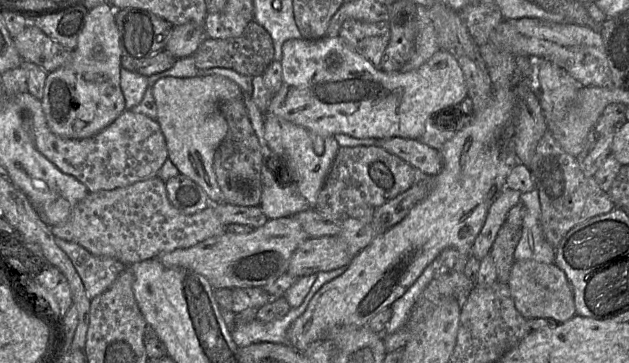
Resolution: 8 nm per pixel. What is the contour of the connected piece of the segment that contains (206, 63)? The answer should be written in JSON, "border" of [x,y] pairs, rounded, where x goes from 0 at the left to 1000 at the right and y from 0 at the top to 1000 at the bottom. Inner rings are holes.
{"border":[[[399,58],[378,102],[361,107],[328,102],[305,154],[315,193],[362,187],[404,215],[417,207],[436,168],[436,124],[429,94],[413,66]]]}

